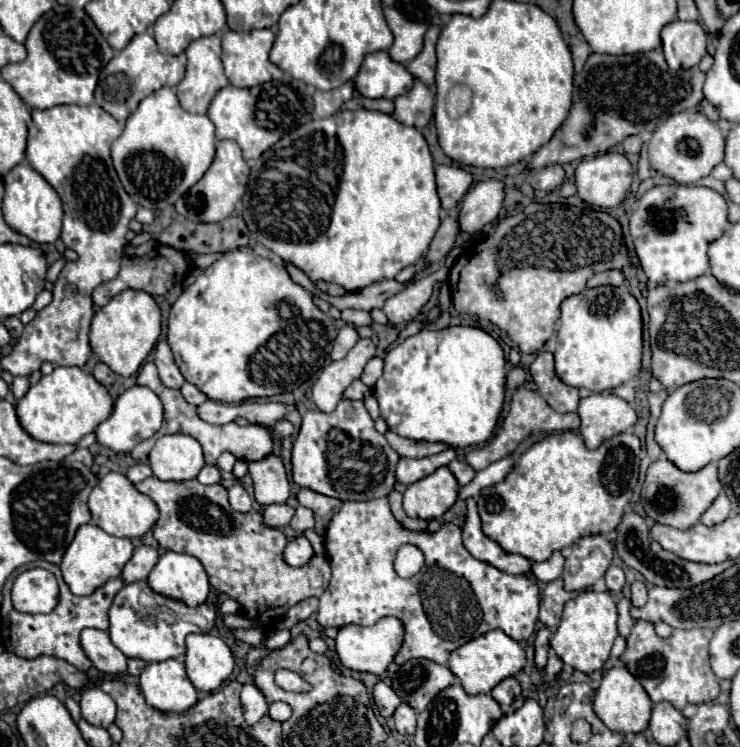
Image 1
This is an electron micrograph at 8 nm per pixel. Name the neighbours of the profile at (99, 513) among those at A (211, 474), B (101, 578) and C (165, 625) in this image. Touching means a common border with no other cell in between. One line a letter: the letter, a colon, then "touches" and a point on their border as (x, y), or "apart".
A: apart
B: touches (110, 533)
C: apart

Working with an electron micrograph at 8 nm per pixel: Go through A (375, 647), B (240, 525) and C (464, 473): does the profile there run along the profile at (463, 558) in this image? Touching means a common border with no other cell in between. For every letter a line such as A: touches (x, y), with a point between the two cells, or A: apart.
A: touches (374, 623)
B: touches (330, 576)
C: apart

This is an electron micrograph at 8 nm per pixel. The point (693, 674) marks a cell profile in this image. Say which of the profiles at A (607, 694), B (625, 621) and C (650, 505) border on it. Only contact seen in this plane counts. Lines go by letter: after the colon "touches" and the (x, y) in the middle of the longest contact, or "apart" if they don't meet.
A: touches (639, 683)
B: touches (630, 629)
C: apart

